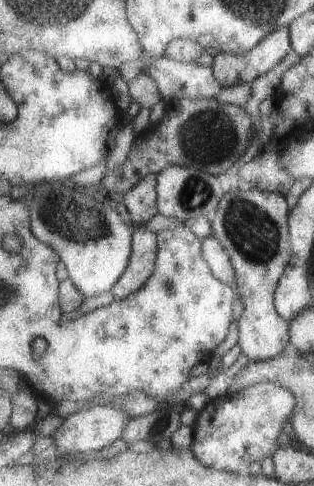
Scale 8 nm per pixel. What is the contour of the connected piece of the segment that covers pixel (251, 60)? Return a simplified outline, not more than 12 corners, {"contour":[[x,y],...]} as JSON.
{"contour":[[290,27],[247,53],[217,54],[222,86],[253,83],[292,51]]}

